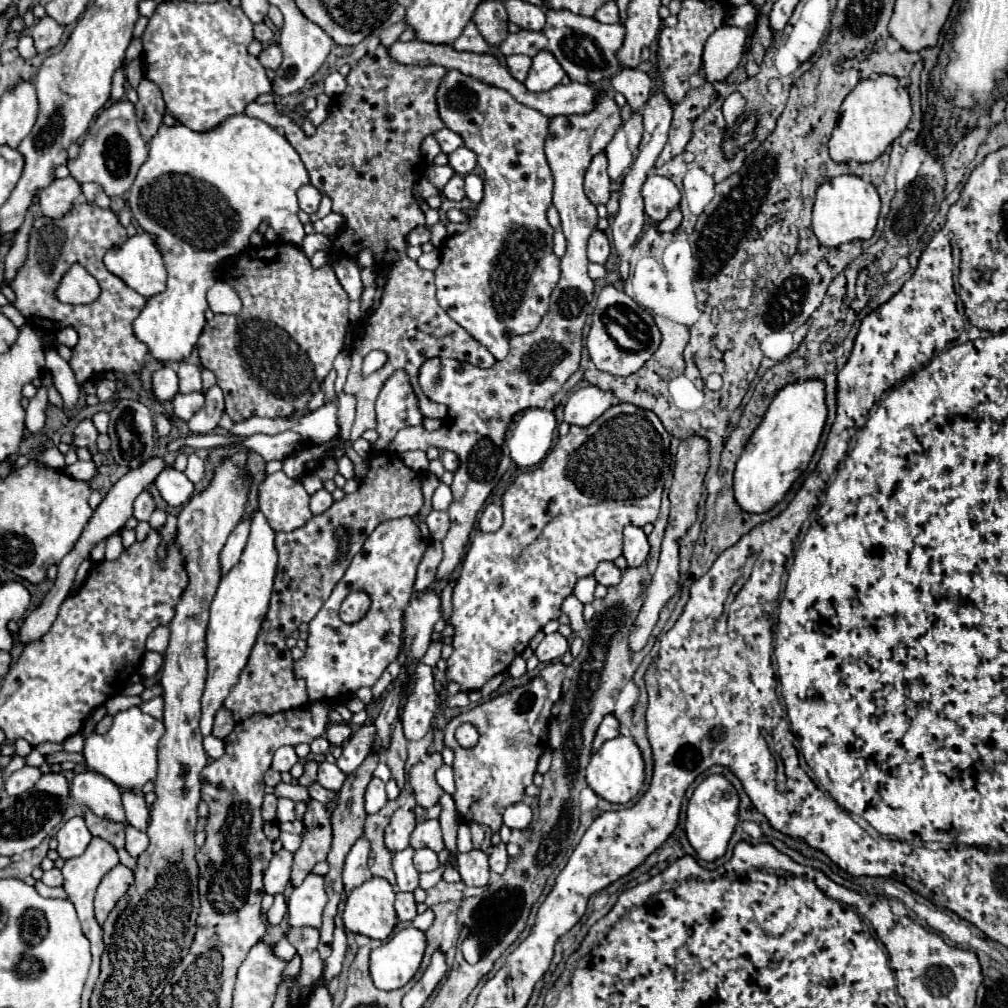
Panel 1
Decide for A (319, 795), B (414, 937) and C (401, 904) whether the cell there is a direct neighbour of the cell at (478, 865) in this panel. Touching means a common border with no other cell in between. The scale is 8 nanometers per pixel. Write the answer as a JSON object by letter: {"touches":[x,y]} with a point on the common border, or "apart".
{"A":"apart","B":"apart","C":"apart"}

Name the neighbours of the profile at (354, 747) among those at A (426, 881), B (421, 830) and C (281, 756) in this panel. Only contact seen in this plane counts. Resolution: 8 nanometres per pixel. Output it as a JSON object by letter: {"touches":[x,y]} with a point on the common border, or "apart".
{"A":"apart","B":"apart","C":"apart"}

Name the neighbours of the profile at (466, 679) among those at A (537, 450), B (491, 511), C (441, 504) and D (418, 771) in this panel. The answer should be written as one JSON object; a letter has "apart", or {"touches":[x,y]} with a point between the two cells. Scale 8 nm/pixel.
{"A":{"touches":[542,459]},"B":{"touches":[500,525]},"C":"apart","D":"apart"}

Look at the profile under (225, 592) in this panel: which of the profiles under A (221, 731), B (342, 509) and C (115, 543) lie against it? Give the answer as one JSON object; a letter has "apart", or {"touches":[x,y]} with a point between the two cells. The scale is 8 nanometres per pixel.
{"A":{"touches":[213,719]},"B":{"touches":[262,621]},"C":"apart"}

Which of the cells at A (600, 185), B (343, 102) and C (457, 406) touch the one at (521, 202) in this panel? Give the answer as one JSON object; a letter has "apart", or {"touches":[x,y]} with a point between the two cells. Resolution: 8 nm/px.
{"A":"apart","B":{"touches":[457,322]},"C":{"touches":[540,319]}}

